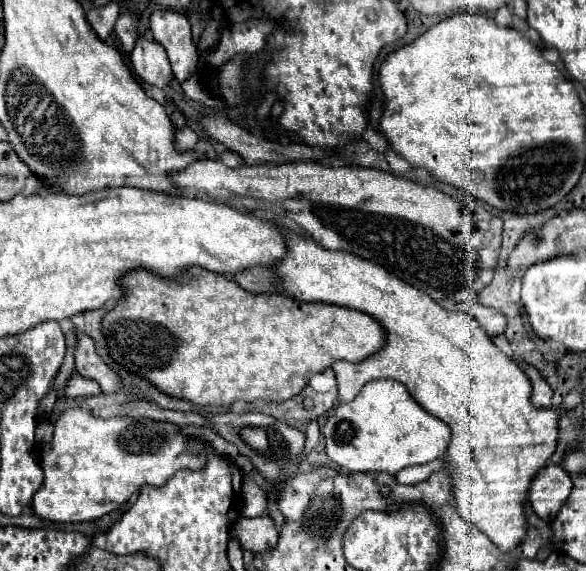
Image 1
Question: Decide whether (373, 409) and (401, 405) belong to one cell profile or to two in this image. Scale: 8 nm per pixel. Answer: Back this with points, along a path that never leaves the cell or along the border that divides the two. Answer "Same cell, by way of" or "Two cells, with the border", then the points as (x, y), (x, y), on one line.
Same cell, by way of (392, 420)

